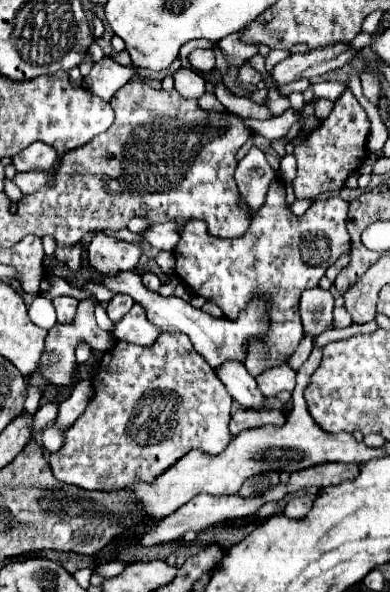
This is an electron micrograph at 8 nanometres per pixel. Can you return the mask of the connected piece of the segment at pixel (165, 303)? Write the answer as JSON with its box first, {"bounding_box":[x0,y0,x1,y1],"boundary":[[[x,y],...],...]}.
{"bounding_box":[90,267,270,369],"boundary":[[[90,267],[90,273],[100,277],[108,289],[118,291],[118,293],[128,293],[136,303],[140,303],[146,309],[148,321],[158,325],[162,331],[182,331],[182,333],[186,333],[190,337],[194,349],[204,357],[204,361],[212,369],[218,369],[226,361],[244,363],[250,339],[262,339],[266,335],[266,331],[268,331],[268,321],[270,321],[268,307],[270,307],[270,301],[264,295],[254,295],[248,301],[248,305],[242,309],[242,313],[238,313],[238,319],[230,321],[226,317],[212,317],[212,315],[204,313],[202,309],[196,309],[188,301],[182,301],[182,299],[178,299],[174,295],[160,297],[156,291],[146,289],[142,285],[142,281],[140,281],[140,275],[134,273],[134,271],[126,271],[126,273],[118,273],[118,275],[98,275],[98,271]]]}

